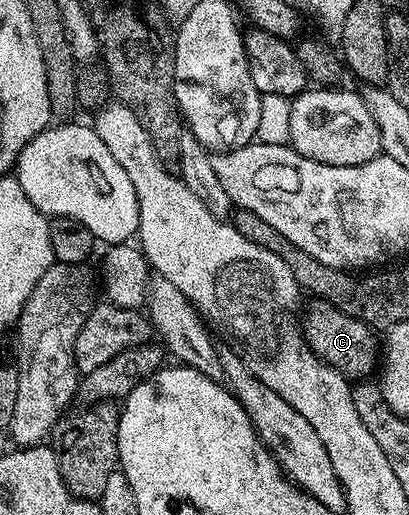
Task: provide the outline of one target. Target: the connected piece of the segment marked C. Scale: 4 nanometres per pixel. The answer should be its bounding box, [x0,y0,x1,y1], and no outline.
[303,301,379,381]

